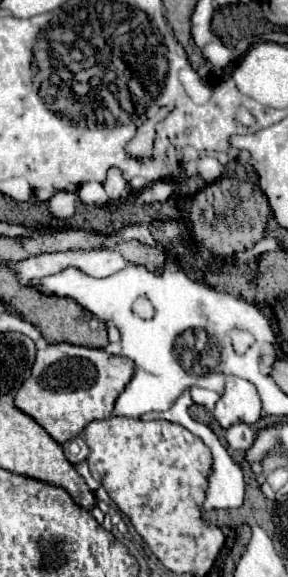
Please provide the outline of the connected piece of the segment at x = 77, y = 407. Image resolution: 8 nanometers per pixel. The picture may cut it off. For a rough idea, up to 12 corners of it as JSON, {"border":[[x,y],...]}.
{"border":[[52,343],[16,407],[54,441],[112,415],[132,359]]}

